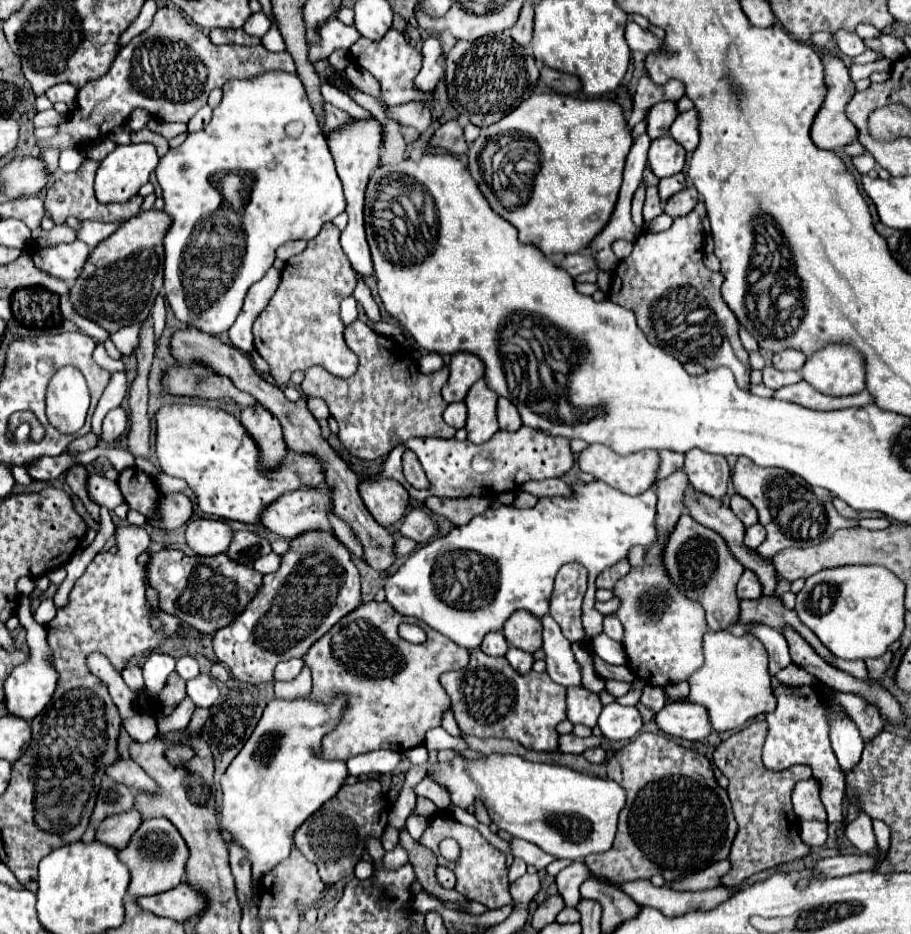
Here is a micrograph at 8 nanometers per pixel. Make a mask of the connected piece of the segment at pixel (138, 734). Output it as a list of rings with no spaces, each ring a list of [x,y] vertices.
[[[141,711],[122,724],[127,733],[140,743],[150,741],[158,733],[156,717],[149,711]]]

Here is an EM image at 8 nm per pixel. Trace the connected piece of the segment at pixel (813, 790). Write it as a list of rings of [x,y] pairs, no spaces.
[[[817,779],[799,781],[793,789],[793,809],[799,819],[809,821],[827,821],[825,807],[819,799],[819,783]]]

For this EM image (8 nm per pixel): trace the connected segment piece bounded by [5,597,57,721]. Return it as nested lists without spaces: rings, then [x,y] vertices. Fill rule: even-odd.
[[[21,597],[21,607],[17,609],[17,617],[21,621],[21,625],[27,629],[27,643],[31,647],[29,651],[29,661],[19,665],[17,669],[13,669],[13,673],[7,677],[5,681],[5,707],[7,707],[7,713],[9,715],[15,715],[15,717],[21,717],[25,721],[31,721],[37,713],[43,711],[43,707],[49,703],[53,691],[55,691],[55,685],[57,685],[57,673],[55,669],[47,663],[47,657],[49,657],[49,647],[47,647],[47,635],[45,635],[45,627],[39,625],[35,619],[33,619],[33,613],[31,613],[31,599],[29,597]]]

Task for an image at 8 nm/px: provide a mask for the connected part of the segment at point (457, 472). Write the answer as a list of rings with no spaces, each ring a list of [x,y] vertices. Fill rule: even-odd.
[[[521,427],[519,431],[515,433],[509,433],[509,431],[497,431],[497,435],[493,435],[489,439],[489,443],[485,445],[473,445],[469,441],[455,441],[455,439],[411,439],[409,443],[401,445],[401,447],[395,447],[387,459],[383,461],[383,467],[381,467],[381,473],[377,475],[361,475],[361,479],[395,479],[399,481],[405,489],[409,487],[409,495],[423,503],[429,495],[437,495],[437,497],[471,497],[471,495],[501,495],[501,493],[507,493],[507,491],[517,491],[525,481],[533,479],[533,481],[541,481],[541,479],[549,479],[549,477],[563,477],[565,473],[571,471],[571,467],[575,465],[575,457],[571,453],[571,447],[569,447],[569,439],[565,437],[551,437],[543,431],[537,431],[537,429],[531,429],[531,427]],[[405,449],[411,449],[431,487],[427,491],[419,491],[419,489],[413,489],[405,475],[403,475],[403,453]],[[481,451],[491,451],[493,455],[493,469],[489,473],[475,473],[471,469],[471,459],[481,453]]]

